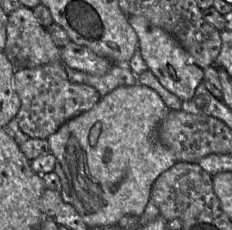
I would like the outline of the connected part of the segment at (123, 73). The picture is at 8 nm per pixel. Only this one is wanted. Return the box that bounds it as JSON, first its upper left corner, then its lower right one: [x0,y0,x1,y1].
[66,65,139,97]

